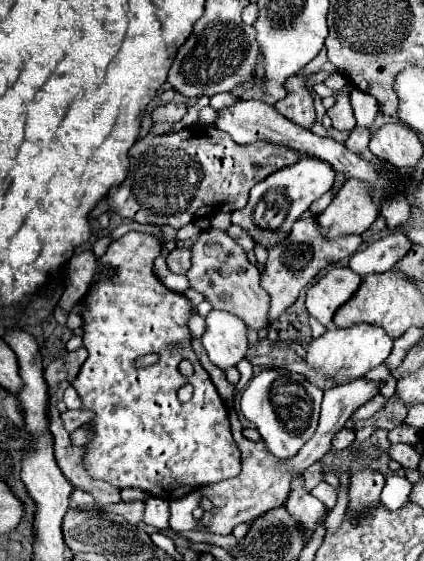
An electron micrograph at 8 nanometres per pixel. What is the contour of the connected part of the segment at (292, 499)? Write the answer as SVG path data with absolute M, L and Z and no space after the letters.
M301 478L293 480L291 494L287 498L287 510L293 516L295 526L301 530L303 544L309 544L313 540L317 526L325 520L329 512L323 502L319 502L315 496L305 492L305 488L301 486Z

